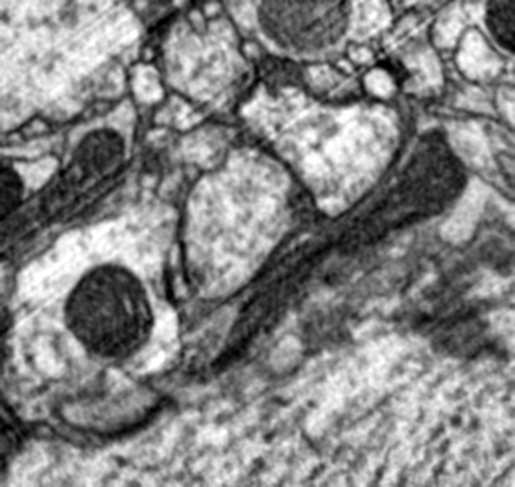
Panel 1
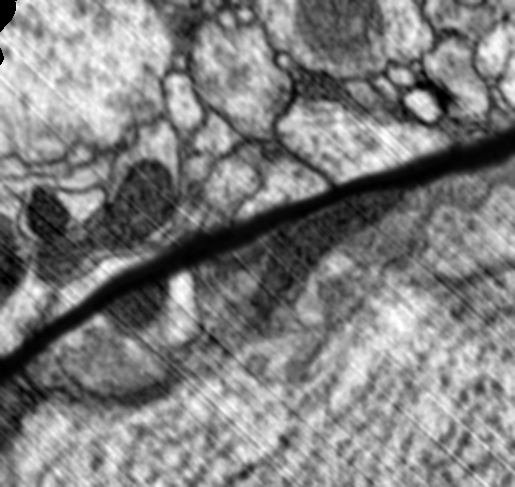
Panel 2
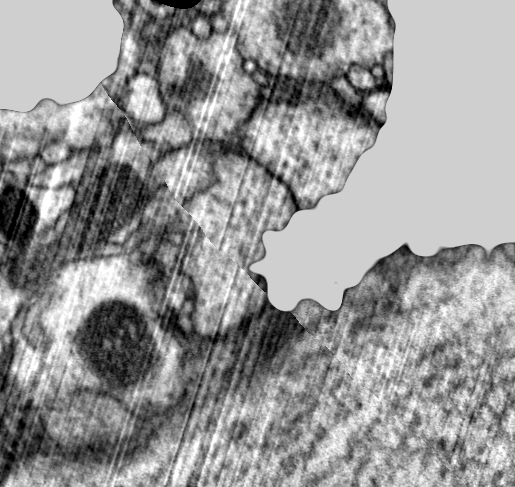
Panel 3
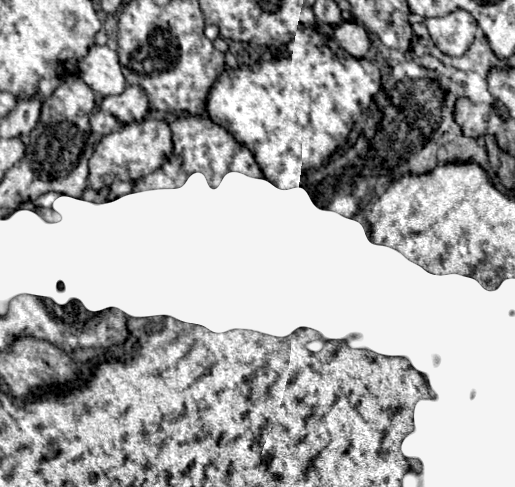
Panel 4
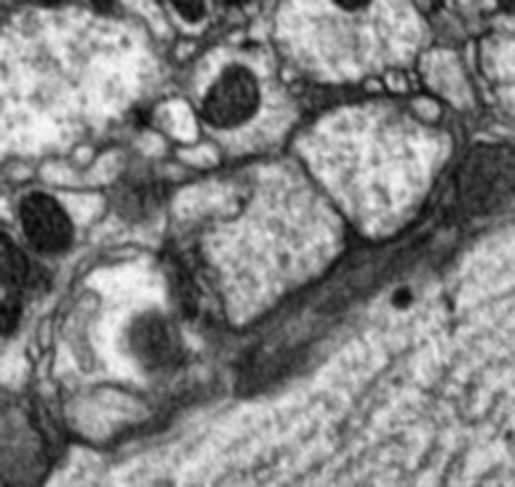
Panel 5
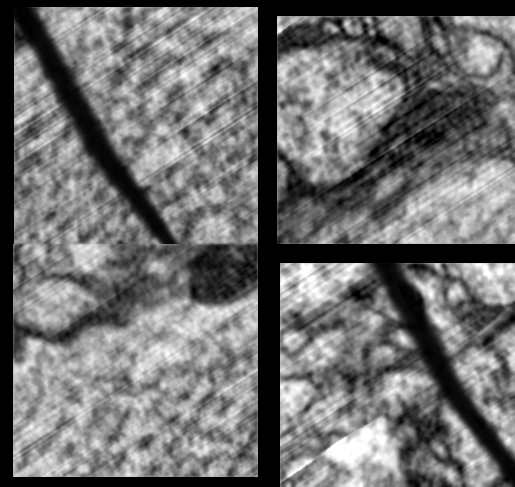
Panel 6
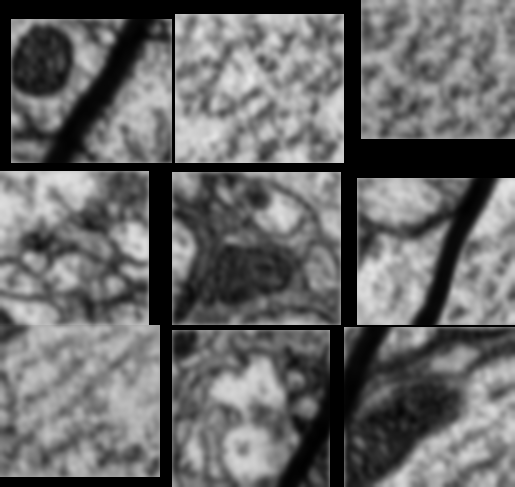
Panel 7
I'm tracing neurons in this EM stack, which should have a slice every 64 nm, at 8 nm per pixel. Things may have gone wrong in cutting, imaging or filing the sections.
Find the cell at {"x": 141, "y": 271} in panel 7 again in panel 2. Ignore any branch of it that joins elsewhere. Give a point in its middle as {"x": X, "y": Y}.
{"x": 218, "y": 137}

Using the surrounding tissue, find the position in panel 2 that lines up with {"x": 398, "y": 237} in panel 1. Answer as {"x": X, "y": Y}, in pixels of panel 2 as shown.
{"x": 413, "y": 199}

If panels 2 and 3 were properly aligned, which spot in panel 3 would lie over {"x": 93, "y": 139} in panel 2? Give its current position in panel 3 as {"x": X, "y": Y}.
{"x": 68, "y": 142}

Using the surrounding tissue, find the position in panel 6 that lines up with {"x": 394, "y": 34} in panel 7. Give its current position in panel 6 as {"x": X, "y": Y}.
{"x": 253, "y": 359}

